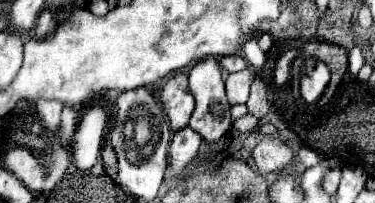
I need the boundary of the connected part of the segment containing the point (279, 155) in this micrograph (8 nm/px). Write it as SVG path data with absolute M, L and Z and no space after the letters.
M266 136L256 144L256 148L252 150L252 158L260 174L272 174L276 170L294 166L292 148L286 142L272 136Z

